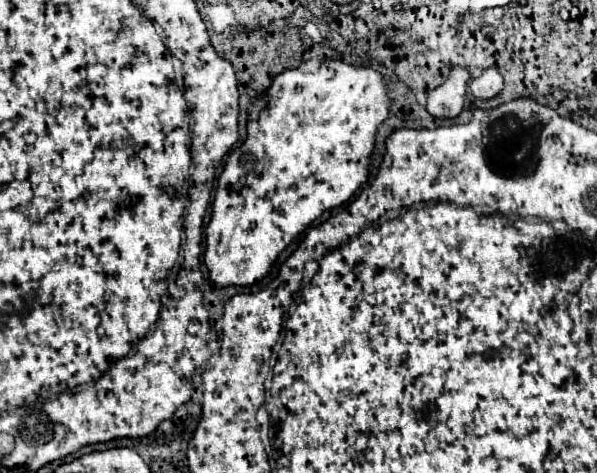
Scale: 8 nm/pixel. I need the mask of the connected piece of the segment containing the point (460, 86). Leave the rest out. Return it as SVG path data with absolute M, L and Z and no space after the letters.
M456 66L450 70L450 76L444 84L428 92L426 98L426 110L434 118L456 118L462 112L464 98L466 98L466 84L472 76Z

